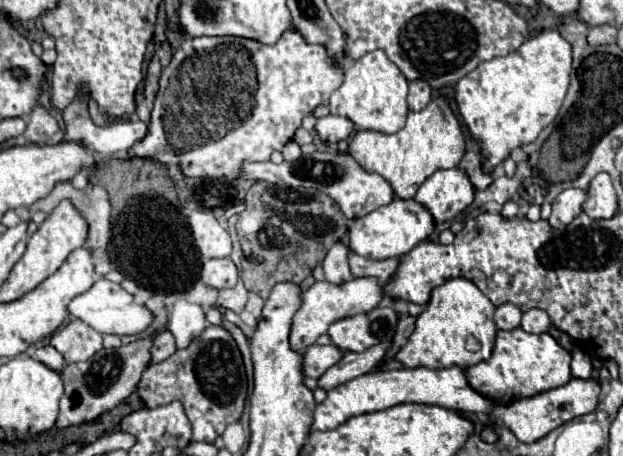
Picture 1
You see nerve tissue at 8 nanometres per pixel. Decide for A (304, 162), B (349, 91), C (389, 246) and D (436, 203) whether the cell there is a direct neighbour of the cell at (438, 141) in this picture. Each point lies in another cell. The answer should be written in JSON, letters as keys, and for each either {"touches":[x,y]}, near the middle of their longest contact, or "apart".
{"A":{"touches":[372,172]},"B":{"touches":[382,132]},"C":{"touches":[404,199]},"D":{"touches":[432,174]}}

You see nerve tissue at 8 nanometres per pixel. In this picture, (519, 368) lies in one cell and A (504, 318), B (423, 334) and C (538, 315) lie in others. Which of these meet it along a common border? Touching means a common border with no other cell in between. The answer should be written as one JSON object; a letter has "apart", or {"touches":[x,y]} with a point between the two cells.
{"A":{"touches":[508,330]},"B":{"touches":[490,354]},"C":{"touches":[532,332]}}

